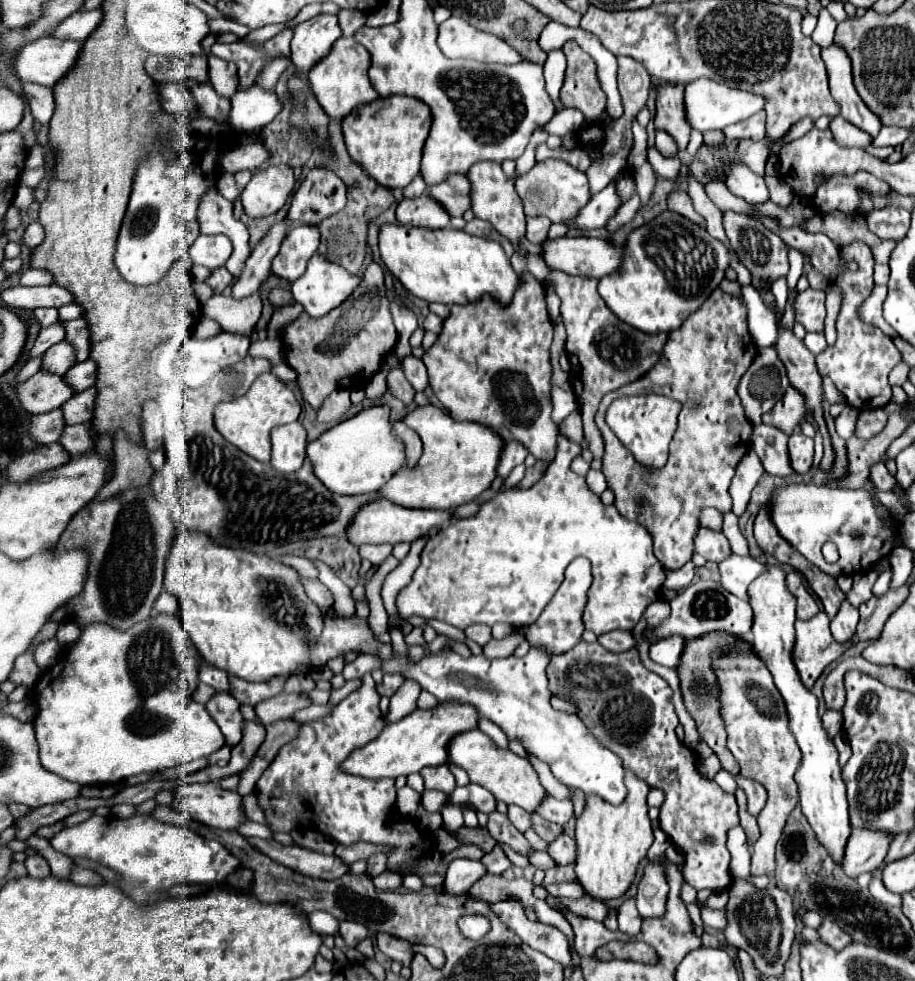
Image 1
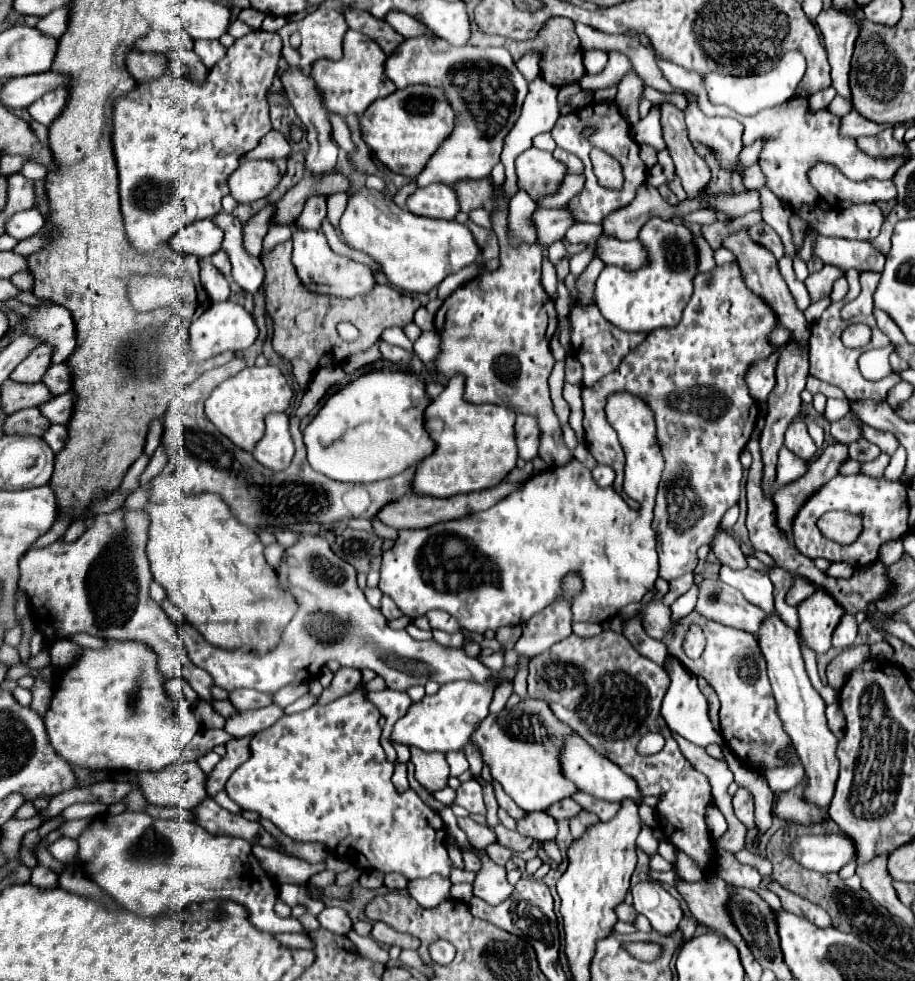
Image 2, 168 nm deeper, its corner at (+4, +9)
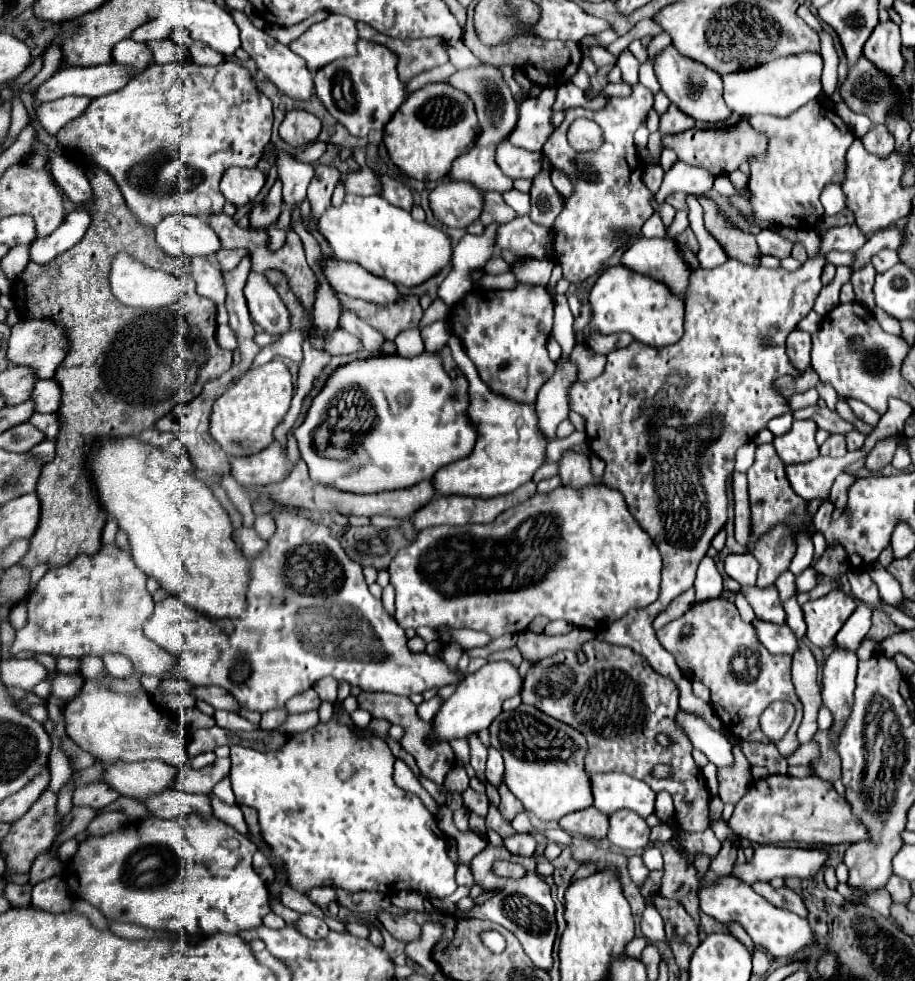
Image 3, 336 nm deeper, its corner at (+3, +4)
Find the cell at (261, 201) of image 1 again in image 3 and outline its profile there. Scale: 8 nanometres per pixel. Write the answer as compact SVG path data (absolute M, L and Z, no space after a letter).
M233 166L225 170L221 178L221 192L227 198L227 202L235 206L245 206L253 202L263 186L265 186L265 174L259 168Z

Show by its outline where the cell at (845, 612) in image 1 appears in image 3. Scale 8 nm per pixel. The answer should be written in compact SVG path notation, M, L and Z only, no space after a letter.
M837 646L823 664L821 698L823 698L823 704L833 714L831 738L835 740L835 744L837 744L839 730L843 728L843 722L851 712L855 674L857 674L857 654L847 648L843 650L843 646Z

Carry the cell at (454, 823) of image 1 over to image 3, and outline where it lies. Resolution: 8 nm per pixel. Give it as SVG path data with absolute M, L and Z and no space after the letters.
M467 788L463 792L463 802L465 802L465 808L477 816L487 816L487 810L489 810L489 800L485 794L479 794L475 792L473 788Z

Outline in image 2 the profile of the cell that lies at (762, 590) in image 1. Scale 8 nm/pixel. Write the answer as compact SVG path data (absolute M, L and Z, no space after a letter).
M778 613L766 617L766 621L762 623L756 637L758 637L758 643L766 657L766 663L768 663L768 677L770 677L770 683L774 689L780 719L786 727L786 733L792 739L792 743L796 745L796 753L802 759L802 765L806 769L806 779L808 779L806 799L820 807L826 807L832 801L834 785L838 779L838 759L836 759L838 741L826 725L826 717L824 717L826 705L806 675L798 637L796 637L794 629L784 625Z

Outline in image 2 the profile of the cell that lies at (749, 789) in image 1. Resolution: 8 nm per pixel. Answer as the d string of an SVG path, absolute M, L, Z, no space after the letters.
M738 789L738 793L732 797L734 815L740 819L740 823L752 831L754 829L754 799L746 789Z

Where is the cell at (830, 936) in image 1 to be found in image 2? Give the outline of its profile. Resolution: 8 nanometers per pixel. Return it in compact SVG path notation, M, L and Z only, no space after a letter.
M772 881L772 883L768 885L768 889L780 897L782 907L788 909L790 913L802 915L802 917L806 917L808 921L812 921L812 923L818 925L818 927L828 927L828 925L830 925L830 915L828 915L822 907L818 907L816 903L812 903L812 901L808 901L808 899L802 899L802 897L794 895L794 893L786 891L786 889L780 887L776 881Z

